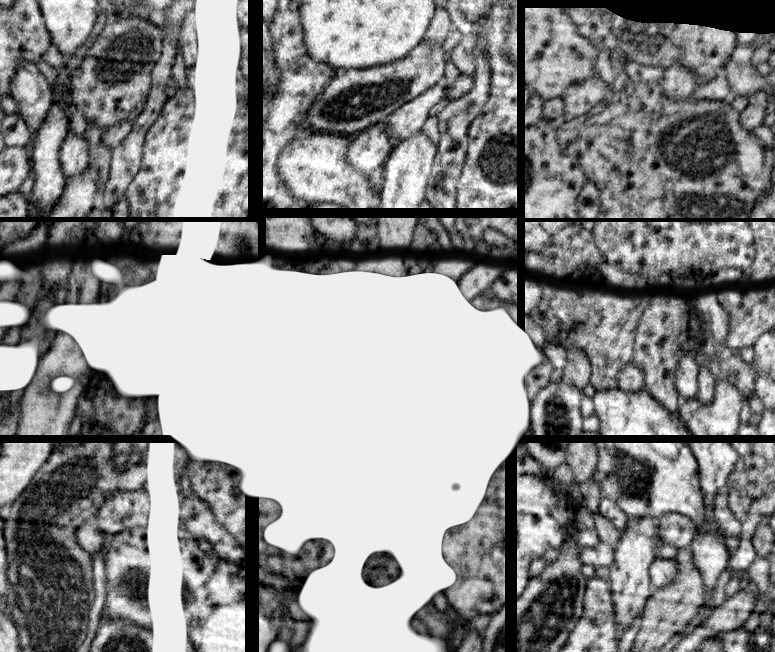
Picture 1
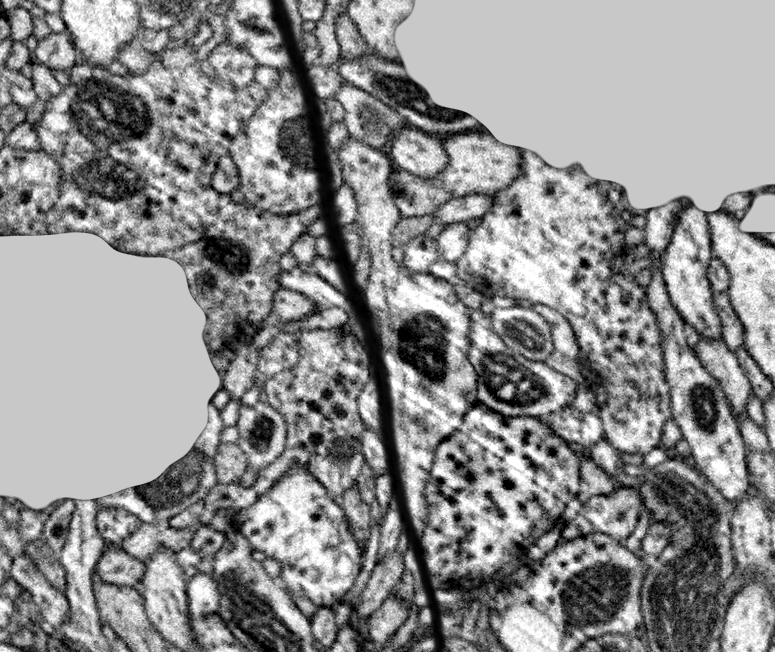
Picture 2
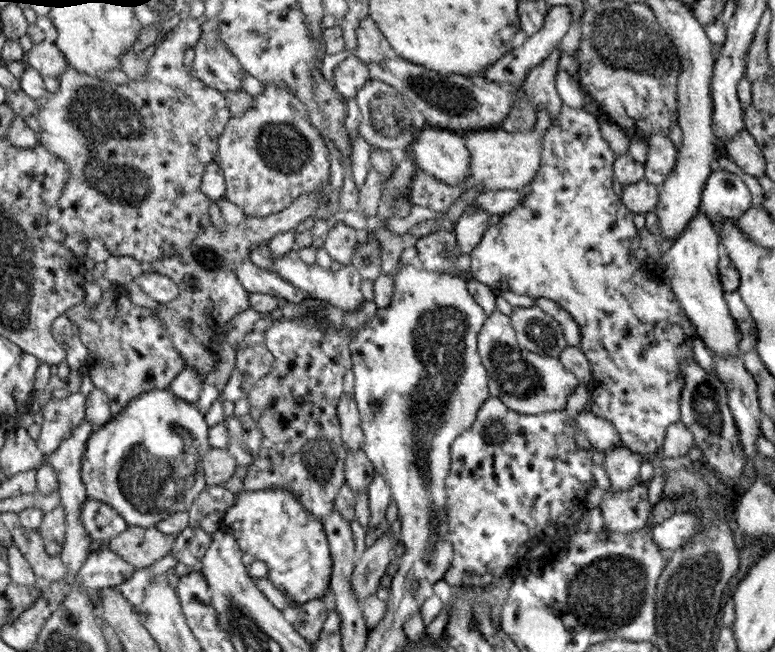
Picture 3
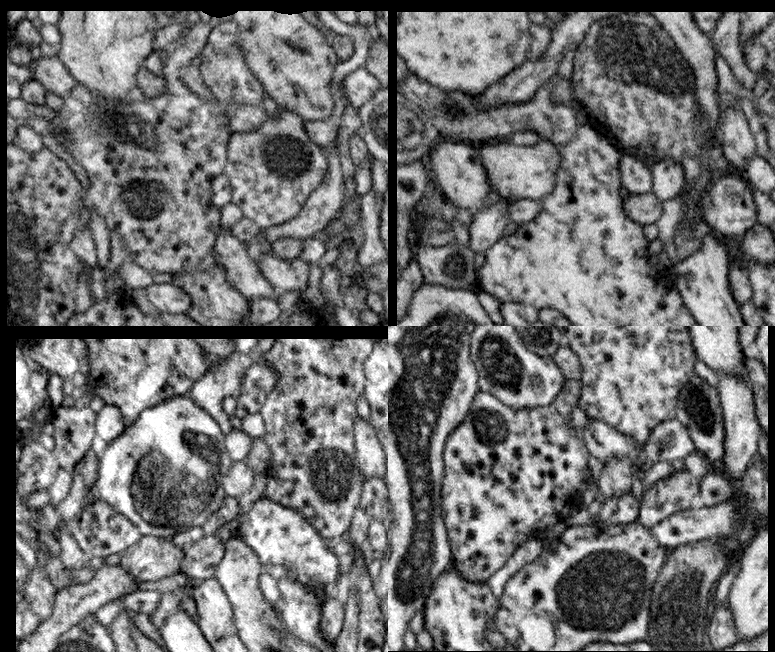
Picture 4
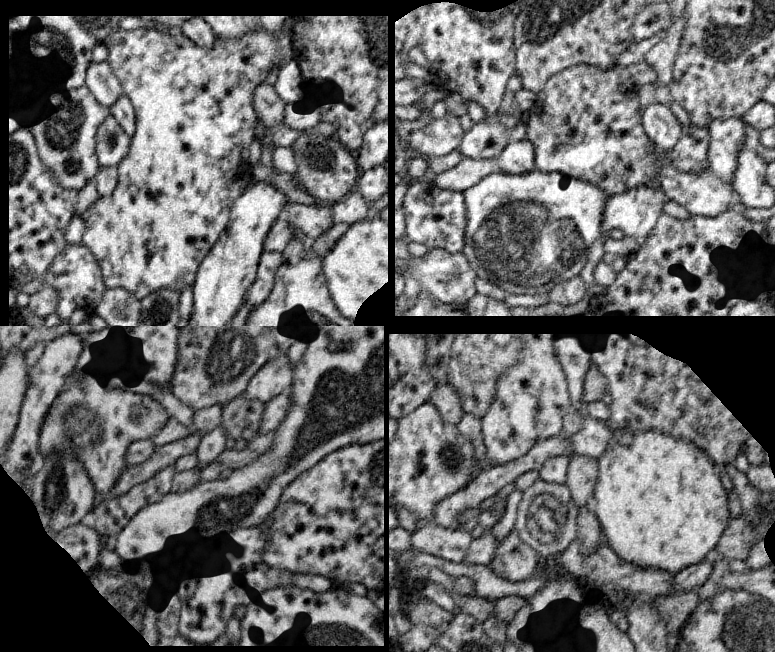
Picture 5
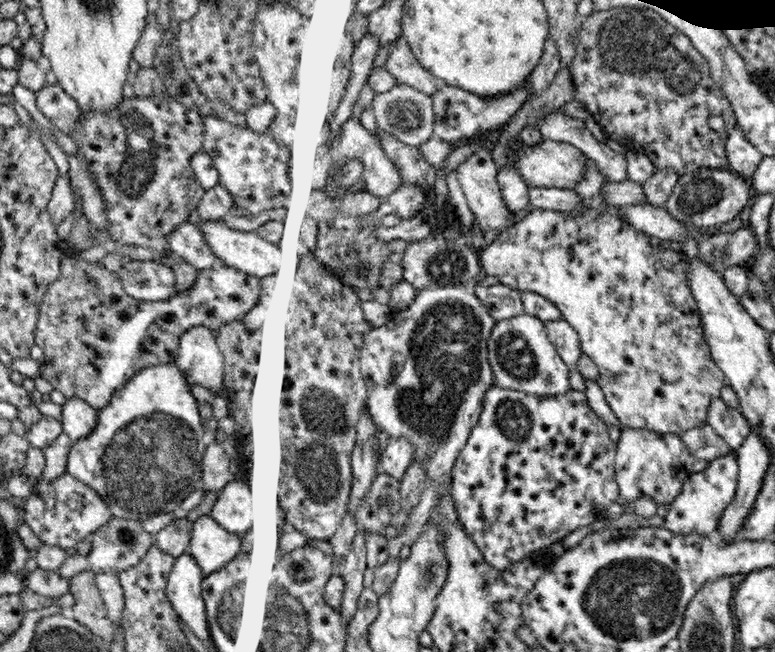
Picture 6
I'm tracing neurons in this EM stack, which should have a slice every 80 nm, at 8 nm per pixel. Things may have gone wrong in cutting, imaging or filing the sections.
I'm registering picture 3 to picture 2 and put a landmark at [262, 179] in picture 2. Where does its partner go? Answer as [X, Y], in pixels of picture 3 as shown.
[243, 183]

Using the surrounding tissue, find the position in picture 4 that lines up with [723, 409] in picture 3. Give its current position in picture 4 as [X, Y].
[716, 407]

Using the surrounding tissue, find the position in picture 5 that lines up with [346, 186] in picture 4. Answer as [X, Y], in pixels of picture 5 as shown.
[468, 522]

